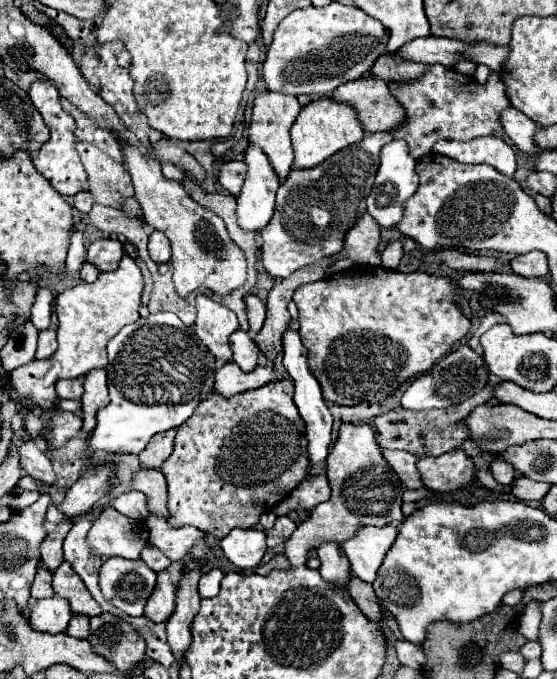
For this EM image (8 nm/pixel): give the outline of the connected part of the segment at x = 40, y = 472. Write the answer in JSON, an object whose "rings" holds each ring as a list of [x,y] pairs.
{"rings":[[[26,441],[16,451],[20,453],[20,467],[24,469],[26,475],[30,475],[32,479],[36,479],[44,485],[54,485],[56,483],[52,461],[46,457],[46,453],[42,453],[34,445],[34,441]]]}

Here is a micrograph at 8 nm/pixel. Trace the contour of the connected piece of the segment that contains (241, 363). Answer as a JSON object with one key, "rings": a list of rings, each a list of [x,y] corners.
{"rings":[[[234,331],[230,335],[230,347],[232,347],[232,361],[244,371],[244,373],[250,373],[252,369],[258,367],[258,355],[260,355],[260,349],[256,347],[254,339],[244,333],[244,331]]]}

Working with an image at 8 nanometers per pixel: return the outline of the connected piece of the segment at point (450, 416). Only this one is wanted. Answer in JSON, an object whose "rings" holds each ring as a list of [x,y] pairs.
{"rings":[[[488,383],[482,391],[478,391],[474,397],[462,401],[460,405],[448,407],[448,409],[430,409],[430,411],[406,411],[406,409],[394,409],[384,415],[378,415],[374,419],[376,427],[376,443],[380,449],[400,449],[416,455],[418,459],[422,457],[434,457],[442,455],[448,451],[454,451],[464,445],[464,441],[470,437],[466,417],[476,409],[476,405],[486,403],[492,397],[492,383]]]}

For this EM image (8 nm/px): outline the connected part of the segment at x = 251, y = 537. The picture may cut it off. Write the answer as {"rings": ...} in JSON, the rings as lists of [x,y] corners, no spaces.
{"rings":[[[232,529],[228,537],[220,541],[220,547],[224,555],[230,559],[232,565],[238,569],[256,569],[262,563],[262,557],[266,555],[266,533],[262,529]]]}

